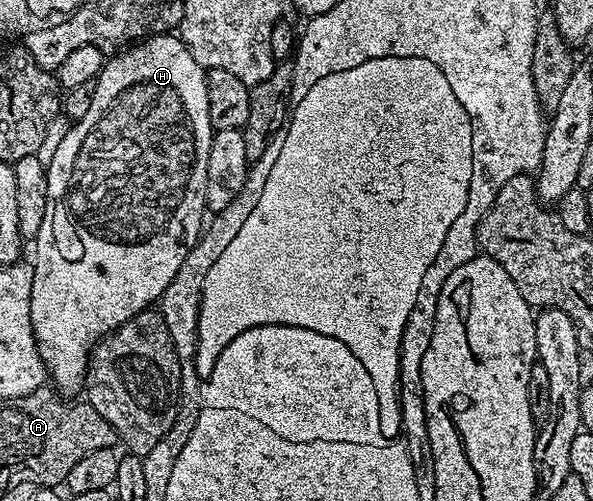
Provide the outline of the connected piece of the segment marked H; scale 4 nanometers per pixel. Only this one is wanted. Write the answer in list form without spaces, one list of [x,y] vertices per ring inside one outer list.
[[[176,33],[151,36],[113,55],[116,56],[113,59],[111,56],[105,62],[100,76],[96,78],[94,101],[90,101],[86,117],[75,120],[69,126],[72,128],[53,149],[52,160],[47,160],[46,217],[34,240],[36,259],[34,258],[34,285],[30,289],[30,321],[34,337],[40,344],[40,360],[43,361],[51,382],[61,392],[76,391],[80,386],[81,390],[85,386],[92,348],[104,336],[130,321],[130,317],[149,310],[159,301],[166,285],[174,281],[174,273],[182,269],[182,261],[186,261],[206,227],[206,161],[210,158],[210,141],[214,132],[208,108],[208,76],[205,68],[200,67],[194,57],[190,57],[190,49],[186,49]]]

